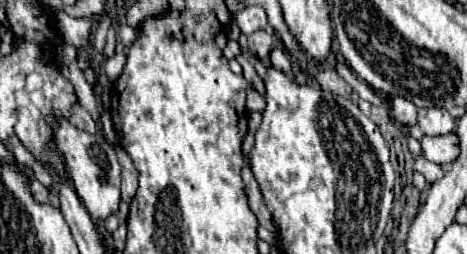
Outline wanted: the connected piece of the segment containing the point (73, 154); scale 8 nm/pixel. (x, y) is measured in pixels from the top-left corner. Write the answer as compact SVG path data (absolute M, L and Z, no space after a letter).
M66 118L54 120L54 144L66 162L66 172L70 174L76 194L90 212L94 220L106 220L118 210L120 204L120 164L114 148L104 136L94 136L74 128Z

